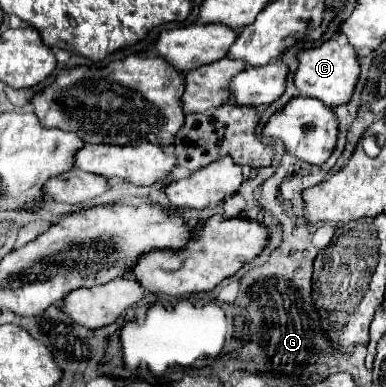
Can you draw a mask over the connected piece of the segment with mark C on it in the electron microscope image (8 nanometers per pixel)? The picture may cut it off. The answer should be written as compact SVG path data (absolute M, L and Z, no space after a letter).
M330 39L320 47L300 53L300 67L296 71L294 83L302 97L316 97L324 101L328 107L338 107L350 103L358 79L360 79L360 61L354 47L350 45L340 47L334 39Z

